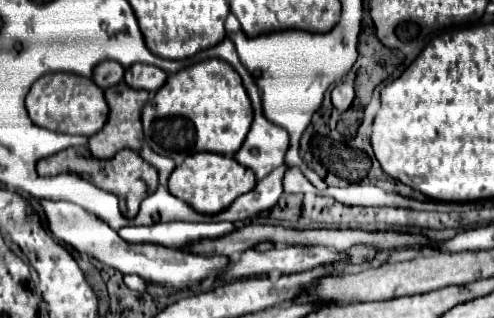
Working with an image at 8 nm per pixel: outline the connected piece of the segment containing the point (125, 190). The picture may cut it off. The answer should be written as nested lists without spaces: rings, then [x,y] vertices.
[[[66,149],[66,153],[58,153],[58,155],[54,155],[52,159],[42,159],[42,161],[38,161],[38,169],[40,169],[42,175],[56,175],[56,173],[60,173],[60,169],[64,169],[64,165],[66,165],[66,169],[68,169],[70,173],[76,173],[76,175],[88,179],[90,183],[98,185],[100,189],[106,189],[106,191],[114,193],[114,195],[120,199],[120,209],[122,209],[122,213],[124,213],[128,219],[136,217],[140,203],[142,203],[148,195],[152,195],[152,193],[156,191],[156,187],[158,187],[158,171],[156,171],[150,163],[146,163],[146,161],[144,161],[136,151],[132,151],[132,149],[122,149],[122,151],[116,153],[112,159],[106,159],[106,161],[94,159],[86,149]]]

